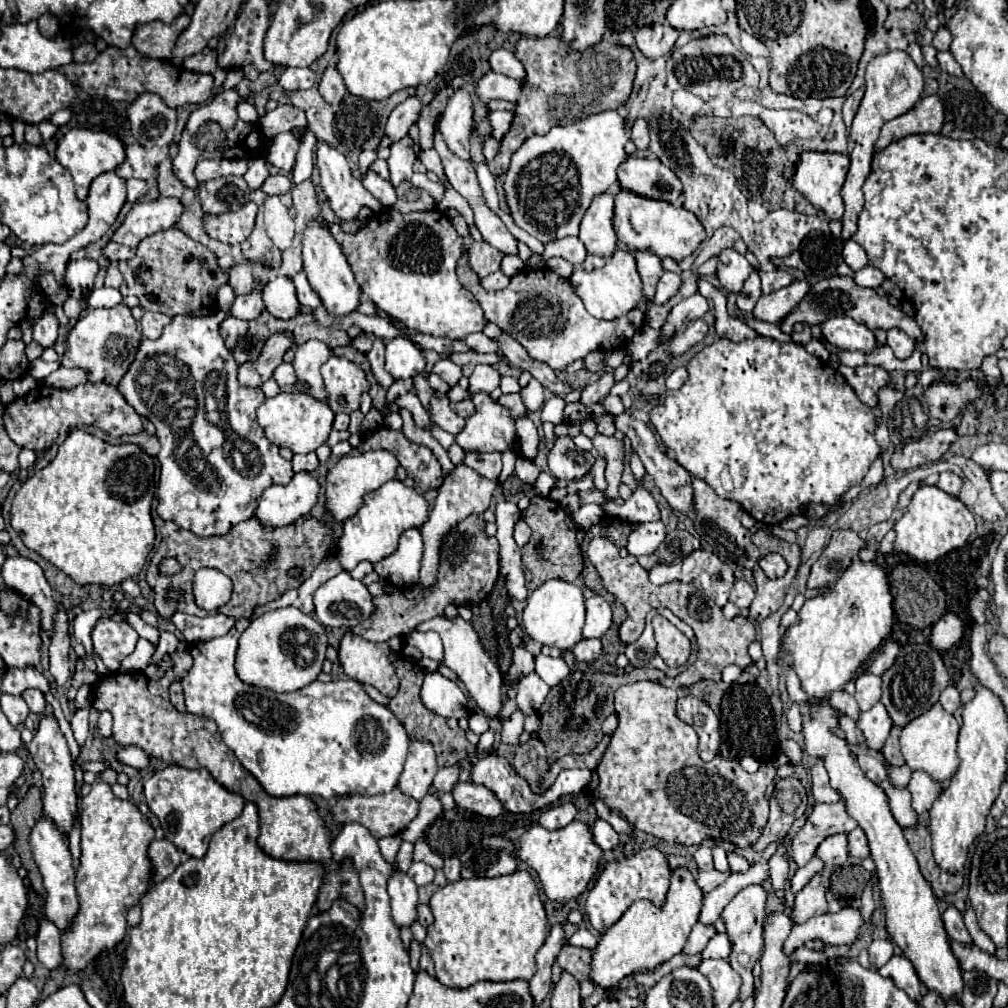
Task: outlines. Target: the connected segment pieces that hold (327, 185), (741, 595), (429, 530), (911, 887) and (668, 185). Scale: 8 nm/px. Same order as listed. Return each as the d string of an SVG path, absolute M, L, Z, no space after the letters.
M320 142L316 152L322 190L330 202L330 208L342 222L354 220L362 206L370 208L372 212L380 210L380 200L374 198L374 194L352 176L342 152L328 146L326 142Z
M736 580L730 594L730 602L734 602L742 610L742 608L748 608L752 600L754 600L754 588L746 580Z
M458 464L452 472L444 476L442 486L438 488L438 496L434 502L434 508L430 512L428 522L420 528L424 538L424 558L422 558L422 570L420 570L420 584L426 588L426 584L434 584L434 568L438 568L438 544L442 544L442 536L446 536L446 528L452 528L458 524L458 520L464 520L472 512L484 512L490 506L492 492L496 490L494 480L486 480L478 476L472 468L466 468L464 464Z
M820 702L818 706L806 704L802 708L804 716L804 742L806 742L806 752L816 758L824 758L828 776L830 776L830 786L842 794L846 800L846 808L850 816L860 824L860 828L866 832L866 838L870 842L870 856L876 862L876 872L880 876L880 892L882 892L882 904L886 910L886 930L890 938L902 948L904 956L914 964L920 982L940 994L944 1002L956 1000L960 1002L964 980L962 980L962 970L958 964L958 958L954 956L950 948L950 940L946 936L940 910L938 910L938 900L930 888L930 884L924 880L924 876L918 870L916 856L912 854L902 828L894 820L890 808L888 808L888 798L886 794L866 776L862 776L862 770L856 764L856 758L848 750L846 740L836 738L832 734L832 728L838 726L838 714L828 702Z
M630 156L622 168L618 168L618 182L622 190L642 198L664 200L674 206L682 204L682 184L678 176L656 158Z

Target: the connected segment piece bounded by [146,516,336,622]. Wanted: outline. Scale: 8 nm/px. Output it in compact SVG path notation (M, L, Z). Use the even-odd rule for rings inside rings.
M304 516L300 520L296 520L294 524L282 526L282 528L274 528L274 526L264 526L258 518L250 518L242 524L236 524L226 536L212 536L212 538L198 538L192 532L186 532L184 528L178 528L174 522L164 522L164 526L160 528L162 534L162 542L160 548L156 550L156 554L150 560L148 566L148 574L146 580L150 584L150 588L156 594L154 606L160 618L166 618L168 622L172 620L174 612L184 612L184 614L194 614L194 616L208 616L206 610L198 608L192 596L192 574L200 568L216 568L222 574L226 574L228 578L232 578L234 584L234 592L228 604L220 606L218 612L226 614L226 616L234 616L234 618L250 618L252 610L258 604L266 604L270 600L280 598L284 592L298 588L304 580L310 578L310 574L314 572L314 568L328 556L332 556L336 552L336 544L334 544L334 536L332 536L332 528L322 522L316 520L312 516ZM164 558L176 558L182 566L182 570L174 576L164 576L160 574L160 562ZM292 566L302 566L302 576L300 578L290 578L288 570ZM166 588L180 588L184 590L184 602L182 604L174 604L166 598Z

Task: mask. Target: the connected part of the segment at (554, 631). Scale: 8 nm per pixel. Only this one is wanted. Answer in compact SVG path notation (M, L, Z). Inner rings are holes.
M546 580L540 588L536 588L522 612L522 626L526 634L544 644L544 646L556 646L560 650L570 650L578 640L582 640L582 626L584 626L584 594L582 588L566 582L566 580Z

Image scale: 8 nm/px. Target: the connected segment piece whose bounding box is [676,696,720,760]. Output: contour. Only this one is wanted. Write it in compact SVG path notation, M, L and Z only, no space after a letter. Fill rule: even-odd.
M680 696L676 702L676 714L680 720L684 720L688 726L692 726L702 742L702 750L698 752L702 760L712 760L718 754L720 748L720 722L716 718L716 714L710 710L708 704L704 704L702 700L694 698L694 696Z

